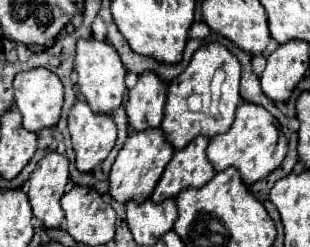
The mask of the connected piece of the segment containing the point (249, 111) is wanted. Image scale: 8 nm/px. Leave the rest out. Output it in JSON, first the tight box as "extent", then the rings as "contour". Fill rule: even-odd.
{"extent":[207,101,287,185],"contour":[[[243,101],[237,107],[231,129],[227,133],[215,135],[207,147],[207,157],[215,167],[215,171],[235,167],[247,185],[267,177],[273,169],[277,169],[285,159],[285,153],[287,153],[287,139],[281,131],[279,121],[275,121],[275,117],[271,117],[271,113],[267,113],[267,109],[263,109],[261,105],[251,105],[247,101]]]}

